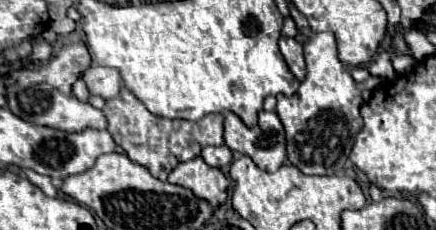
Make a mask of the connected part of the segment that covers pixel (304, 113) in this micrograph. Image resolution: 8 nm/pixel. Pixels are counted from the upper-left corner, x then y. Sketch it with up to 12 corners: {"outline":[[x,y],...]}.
{"outline":[[332,33],[304,43],[308,71],[276,97],[288,159],[342,173],[362,127],[362,83]]}

